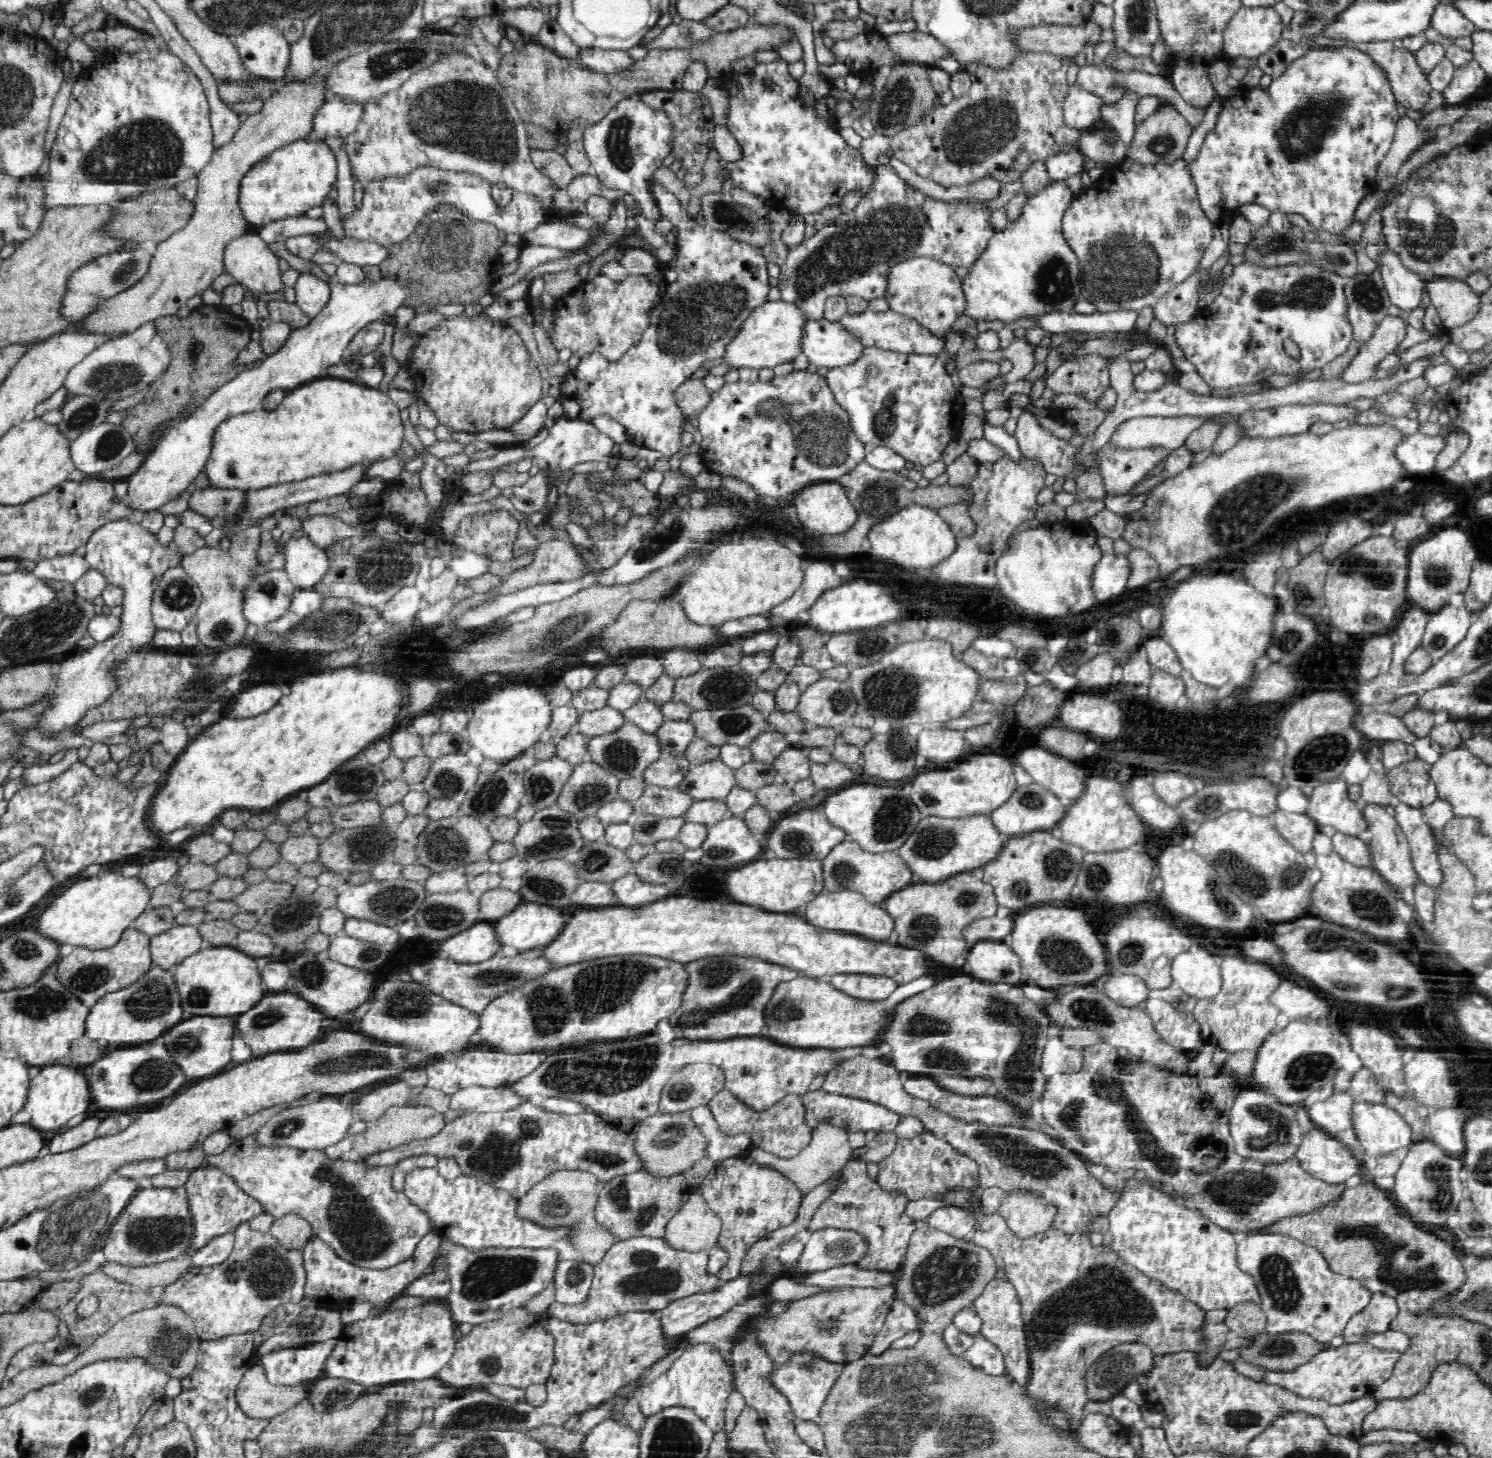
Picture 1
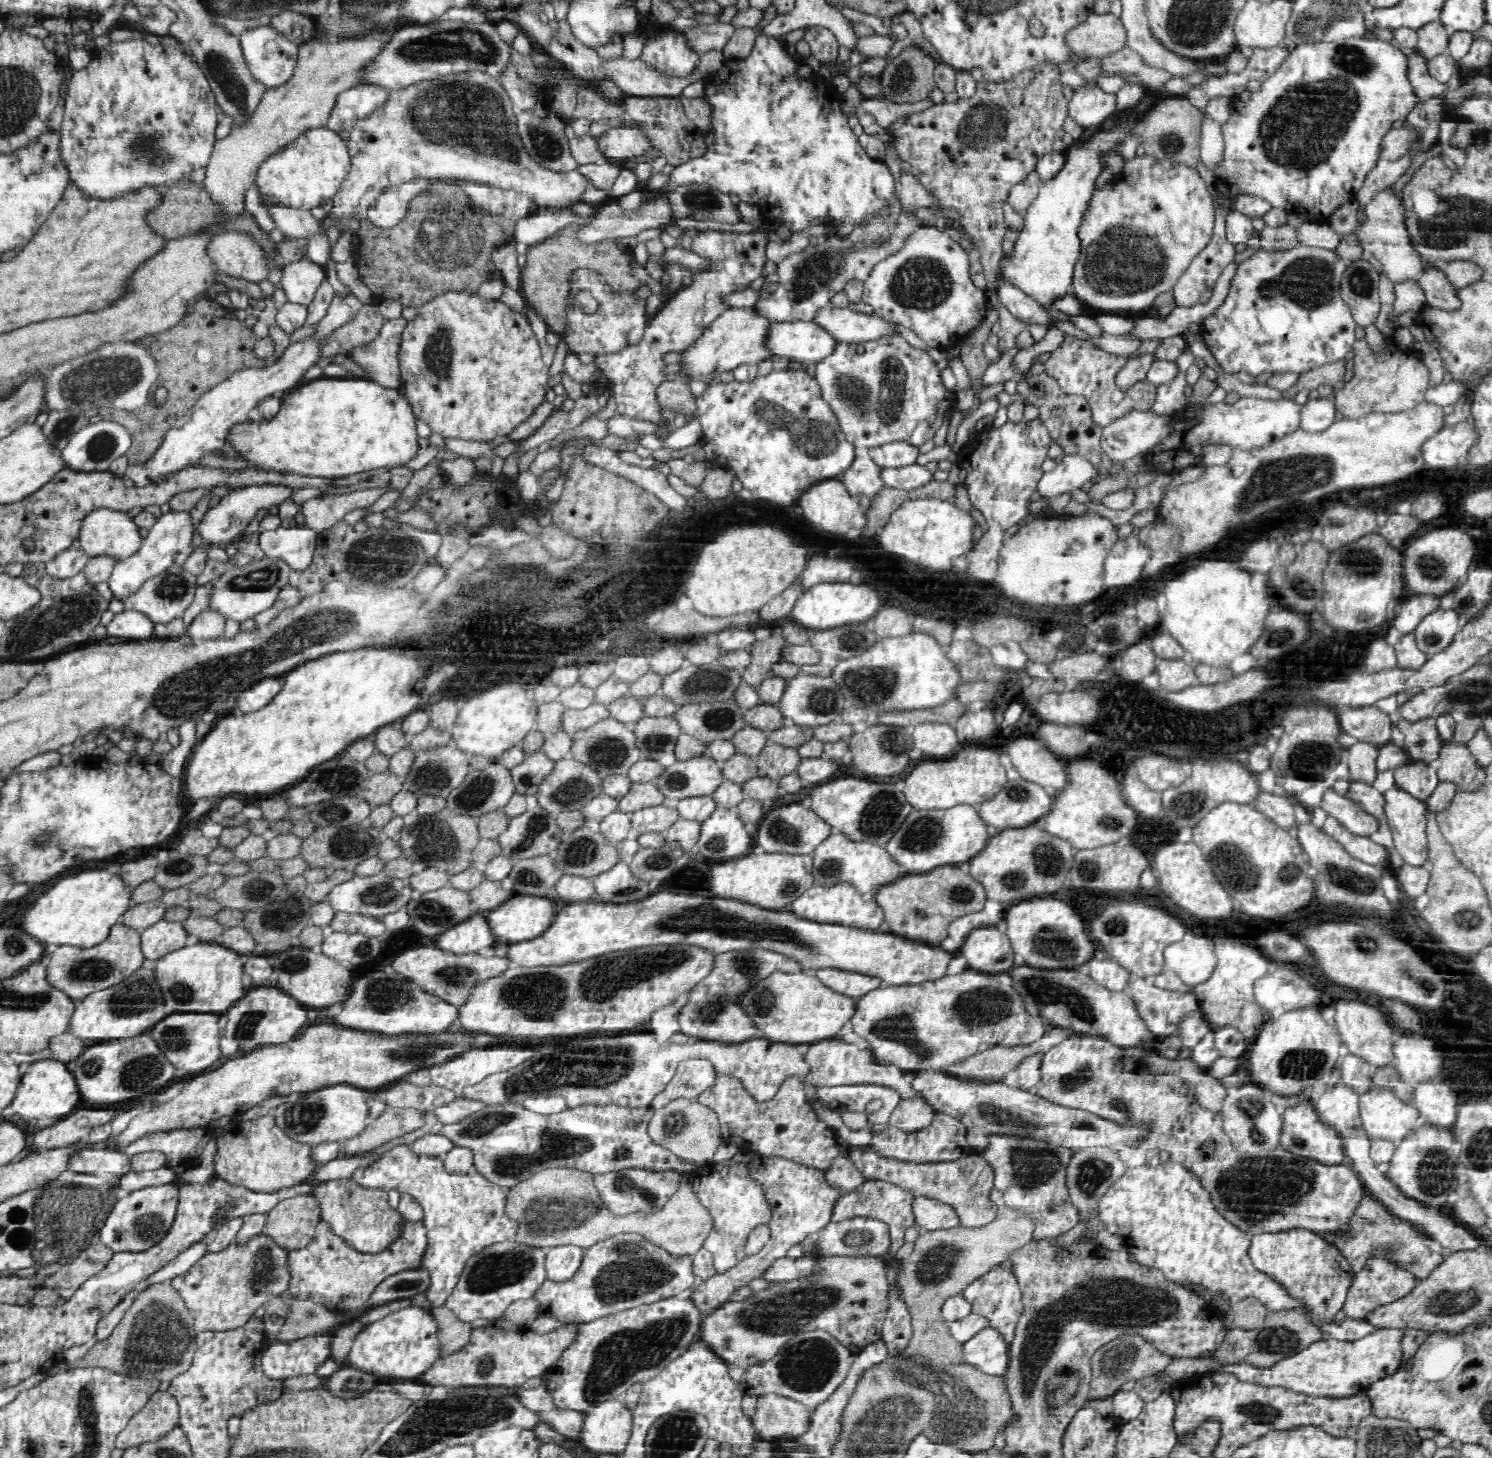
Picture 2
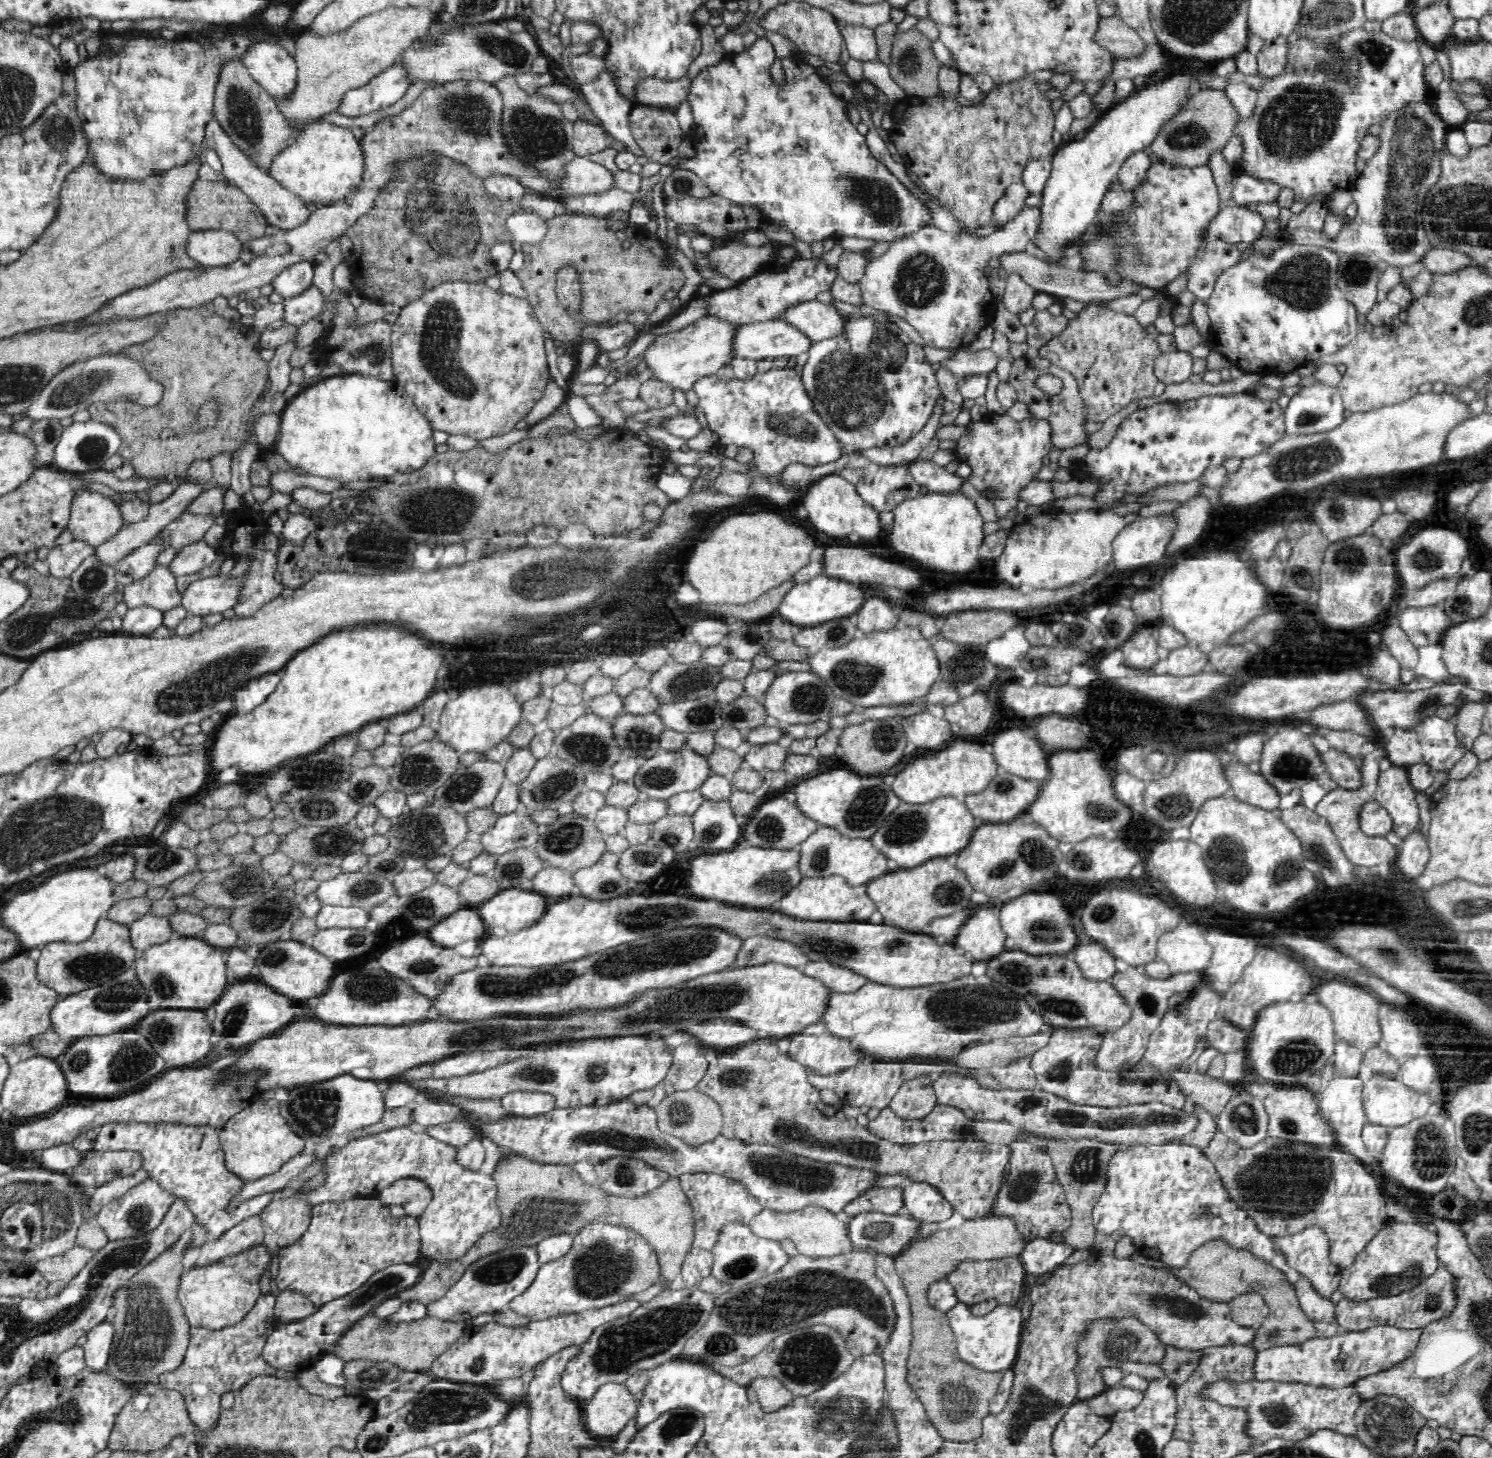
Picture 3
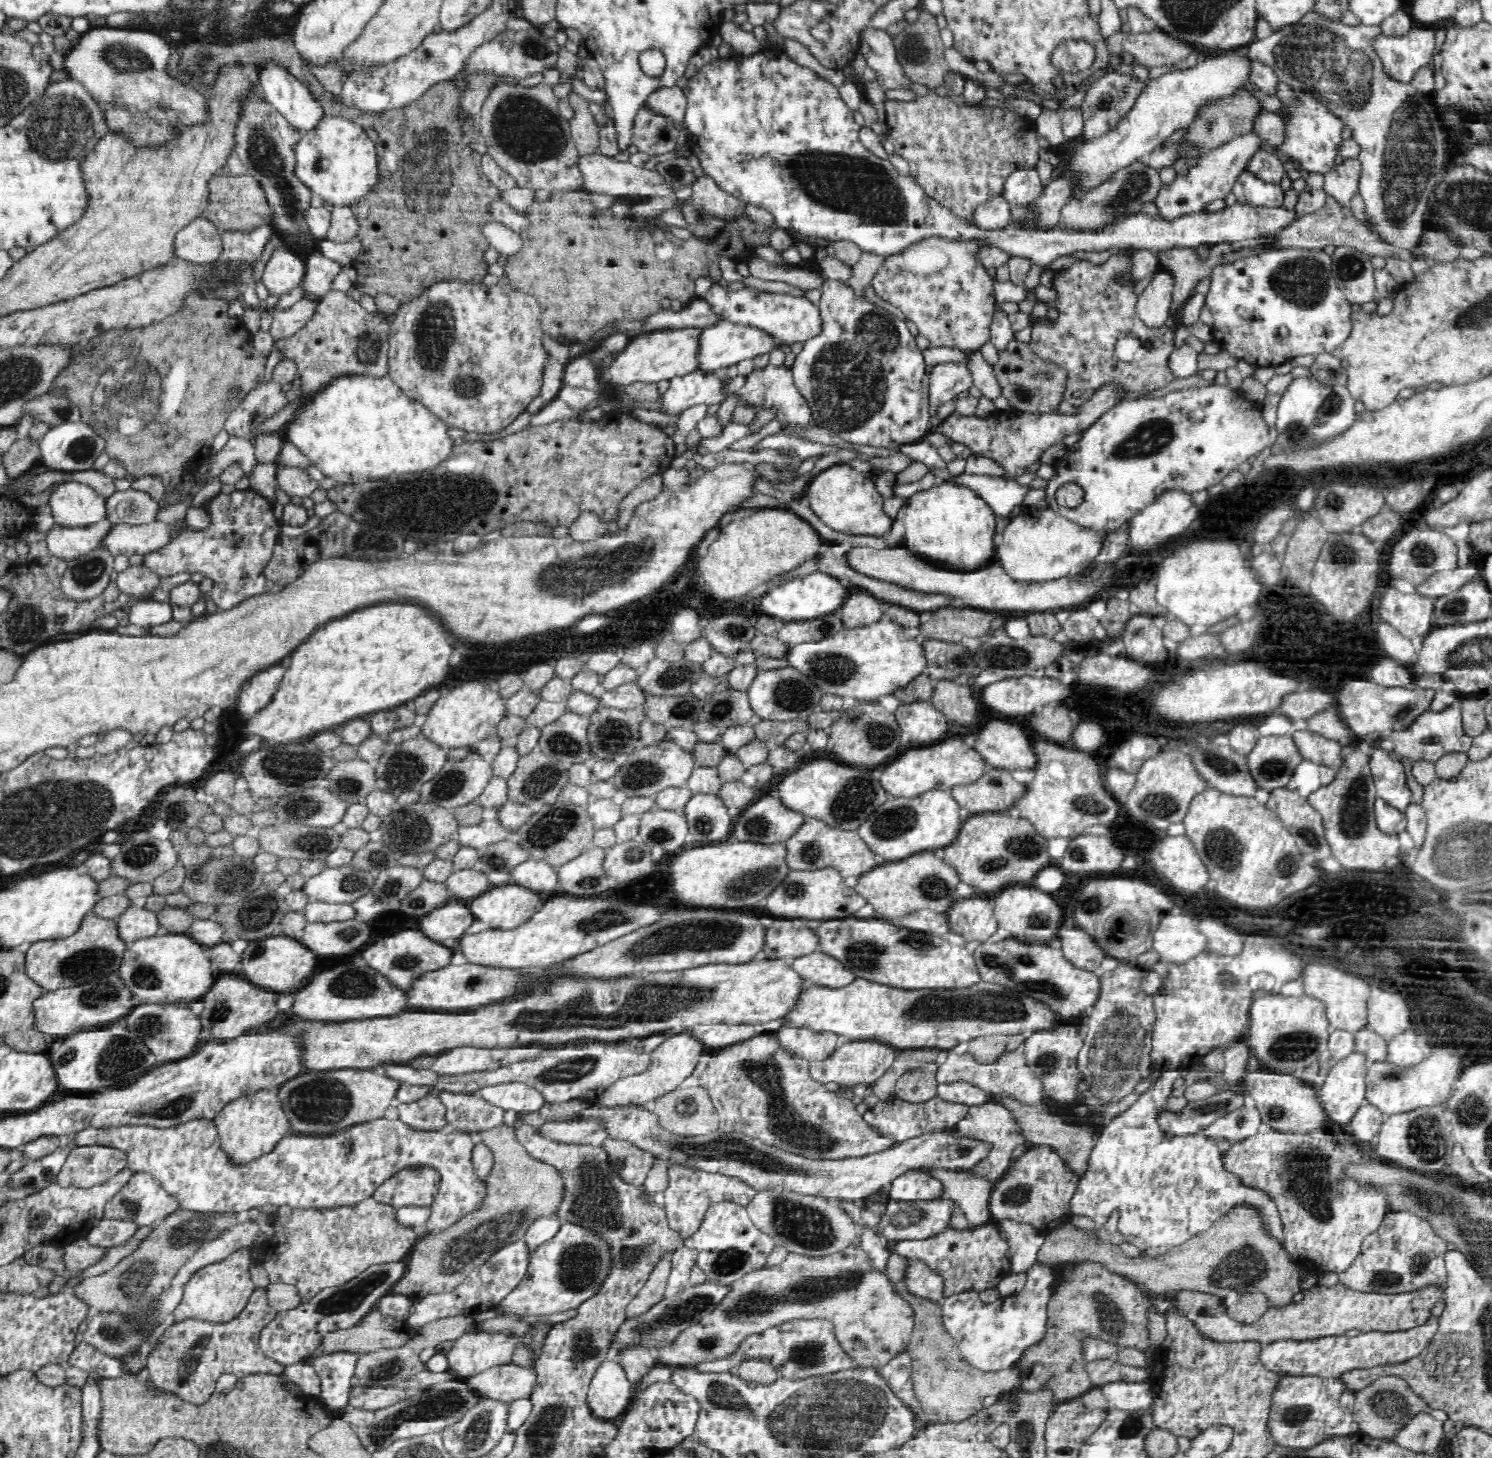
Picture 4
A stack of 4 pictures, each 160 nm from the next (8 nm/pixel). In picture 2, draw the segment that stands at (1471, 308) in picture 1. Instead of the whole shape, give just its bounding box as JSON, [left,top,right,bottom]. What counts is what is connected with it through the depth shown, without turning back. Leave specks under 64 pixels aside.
[1417,266,1459,309]

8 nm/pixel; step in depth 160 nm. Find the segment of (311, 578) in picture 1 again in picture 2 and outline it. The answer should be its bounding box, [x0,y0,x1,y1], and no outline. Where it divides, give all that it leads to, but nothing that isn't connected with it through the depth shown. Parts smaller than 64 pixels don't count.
[259,526,317,569]

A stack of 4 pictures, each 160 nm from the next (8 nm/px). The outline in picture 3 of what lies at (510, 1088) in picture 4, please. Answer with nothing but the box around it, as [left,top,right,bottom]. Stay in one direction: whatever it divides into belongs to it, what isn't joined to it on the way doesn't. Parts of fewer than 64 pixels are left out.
[499,1090,556,1118]

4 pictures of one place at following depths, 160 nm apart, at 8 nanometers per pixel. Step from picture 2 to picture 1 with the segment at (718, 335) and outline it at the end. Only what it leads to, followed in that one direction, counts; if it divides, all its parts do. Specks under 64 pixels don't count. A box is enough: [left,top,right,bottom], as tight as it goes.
[719,301,805,368]

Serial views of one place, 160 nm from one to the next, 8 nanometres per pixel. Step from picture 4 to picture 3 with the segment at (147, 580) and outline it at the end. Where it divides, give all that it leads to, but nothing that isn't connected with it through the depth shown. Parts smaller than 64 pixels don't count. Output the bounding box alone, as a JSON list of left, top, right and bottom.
[123,564,182,612]

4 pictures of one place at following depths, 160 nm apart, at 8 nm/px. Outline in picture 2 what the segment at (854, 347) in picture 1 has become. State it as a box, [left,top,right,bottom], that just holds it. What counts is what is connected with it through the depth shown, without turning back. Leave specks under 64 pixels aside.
[761,320,836,366]

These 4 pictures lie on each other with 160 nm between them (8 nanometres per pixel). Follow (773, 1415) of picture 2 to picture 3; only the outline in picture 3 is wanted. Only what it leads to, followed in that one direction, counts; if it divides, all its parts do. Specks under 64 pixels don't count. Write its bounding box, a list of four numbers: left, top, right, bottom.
[746,1376,792,1411]

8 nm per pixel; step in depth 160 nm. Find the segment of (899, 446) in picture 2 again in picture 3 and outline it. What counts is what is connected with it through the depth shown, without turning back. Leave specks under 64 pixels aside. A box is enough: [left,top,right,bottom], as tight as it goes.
[853,393,946,466]

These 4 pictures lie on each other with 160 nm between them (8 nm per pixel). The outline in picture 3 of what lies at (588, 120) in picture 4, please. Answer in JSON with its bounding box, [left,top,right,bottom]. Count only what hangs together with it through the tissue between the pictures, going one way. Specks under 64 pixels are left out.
[573,119,626,156]

